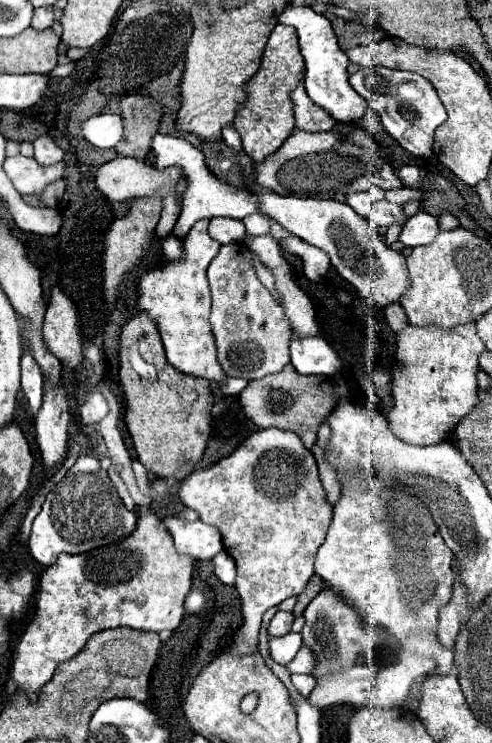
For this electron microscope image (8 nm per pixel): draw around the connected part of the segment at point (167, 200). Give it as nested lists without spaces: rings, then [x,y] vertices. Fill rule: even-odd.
[[[117,155],[113,161],[105,163],[99,167],[97,171],[97,177],[95,177],[95,183],[99,187],[99,191],[111,199],[111,201],[127,201],[127,199],[137,199],[137,197],[149,197],[149,195],[155,195],[159,193],[161,199],[163,199],[163,211],[161,211],[161,219],[159,219],[159,229],[157,229],[157,235],[159,237],[167,237],[177,219],[179,219],[179,205],[177,205],[177,197],[175,197],[175,189],[177,189],[177,183],[183,179],[183,171],[179,167],[167,167],[167,169],[157,169],[155,165],[149,165],[145,161],[139,161],[135,157],[121,157]]]

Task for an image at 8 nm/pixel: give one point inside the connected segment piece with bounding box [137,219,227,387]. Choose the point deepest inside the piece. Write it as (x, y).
(175, 295)

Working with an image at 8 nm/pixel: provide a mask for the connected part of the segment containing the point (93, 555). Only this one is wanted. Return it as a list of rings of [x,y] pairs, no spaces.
[[[137,505],[135,515],[135,531],[125,539],[81,555],[61,555],[57,563],[41,575],[35,593],[35,613],[23,631],[13,659],[13,679],[17,687],[25,689],[33,701],[37,699],[41,687],[53,677],[57,665],[77,655],[87,643],[89,635],[111,627],[131,627],[155,633],[165,629],[175,631],[179,627],[183,619],[183,601],[191,591],[193,559],[189,555],[177,555],[173,537],[161,527],[161,517],[151,505]]]

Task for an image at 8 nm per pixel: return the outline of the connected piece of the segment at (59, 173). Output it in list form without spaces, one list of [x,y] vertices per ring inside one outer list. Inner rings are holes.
[[[17,155],[17,157],[7,157],[3,169],[21,195],[39,195],[47,185],[63,177],[65,165],[57,163],[43,167],[35,159]]]

